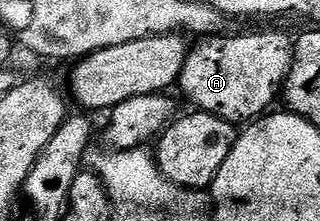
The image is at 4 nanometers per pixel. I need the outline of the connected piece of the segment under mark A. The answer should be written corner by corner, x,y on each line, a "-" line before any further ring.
281,30
225,37
206,37
190,49
183,64
179,90
197,105
194,107
198,111
214,114
234,124
245,124
262,117
276,98
278,101
293,63
295,42

